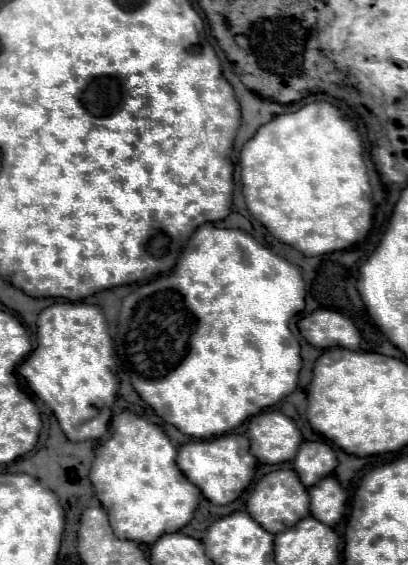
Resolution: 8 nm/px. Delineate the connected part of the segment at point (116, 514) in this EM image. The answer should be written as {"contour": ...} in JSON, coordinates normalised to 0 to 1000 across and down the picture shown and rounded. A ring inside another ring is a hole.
{"contour":[[[324,726],[275,736],[265,772],[230,811],[221,850],[284,949],[343,963],[373,963],[397,945],[451,935],[490,881],[490,867],[431,825],[431,789],[407,765]]]}

